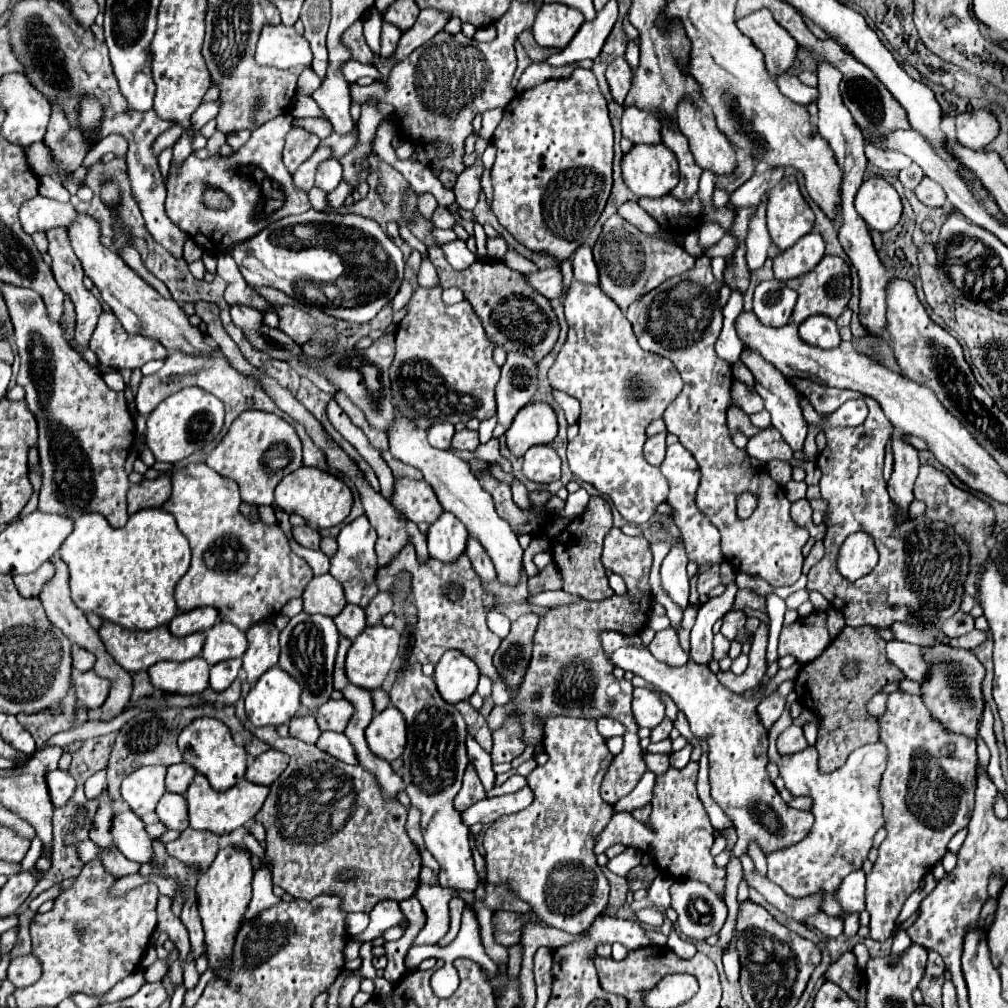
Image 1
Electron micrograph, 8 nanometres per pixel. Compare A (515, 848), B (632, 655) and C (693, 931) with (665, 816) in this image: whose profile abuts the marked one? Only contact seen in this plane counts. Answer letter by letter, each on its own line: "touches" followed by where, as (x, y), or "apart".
A: touches (599, 833)
B: touches (716, 865)
C: touches (703, 883)

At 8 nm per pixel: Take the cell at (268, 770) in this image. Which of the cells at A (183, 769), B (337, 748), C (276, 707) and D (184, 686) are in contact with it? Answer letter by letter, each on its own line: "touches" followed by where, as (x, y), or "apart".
A: apart
B: apart
C: apart
D: apart

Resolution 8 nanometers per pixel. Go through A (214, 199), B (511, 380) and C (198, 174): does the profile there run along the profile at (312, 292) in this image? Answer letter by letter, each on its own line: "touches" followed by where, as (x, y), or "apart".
A: apart
B: apart
C: touches (268, 225)

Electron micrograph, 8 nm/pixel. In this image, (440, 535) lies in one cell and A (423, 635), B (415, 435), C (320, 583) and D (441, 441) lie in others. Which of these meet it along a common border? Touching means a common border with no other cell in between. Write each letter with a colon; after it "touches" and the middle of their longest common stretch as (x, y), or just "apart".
A: touches (444, 561)
B: touches (458, 520)
C: apart
D: apart

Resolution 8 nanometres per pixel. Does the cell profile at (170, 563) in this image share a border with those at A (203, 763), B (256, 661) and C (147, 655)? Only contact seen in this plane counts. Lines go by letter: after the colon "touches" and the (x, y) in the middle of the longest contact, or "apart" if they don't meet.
A: apart
B: apart
C: touches (133, 629)

